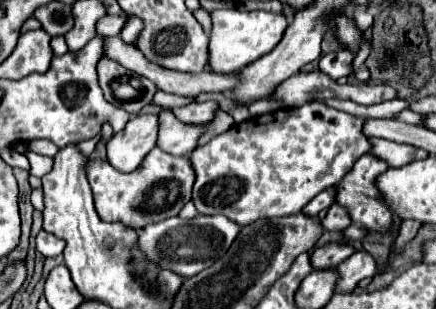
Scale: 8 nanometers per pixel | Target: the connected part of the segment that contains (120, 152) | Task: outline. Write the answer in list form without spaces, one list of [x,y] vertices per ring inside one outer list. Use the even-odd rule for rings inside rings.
[[[133,116],[125,128],[107,142],[107,160],[121,172],[133,172],[157,142],[157,116]]]

